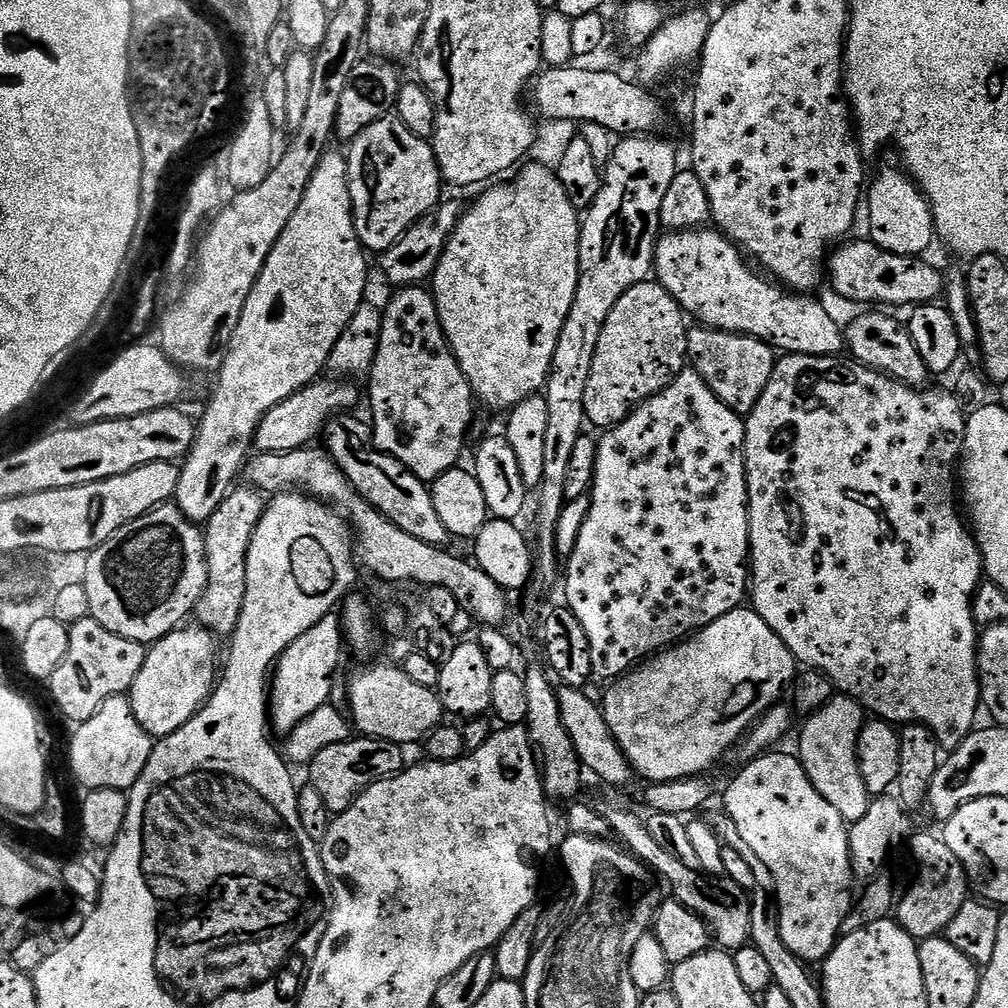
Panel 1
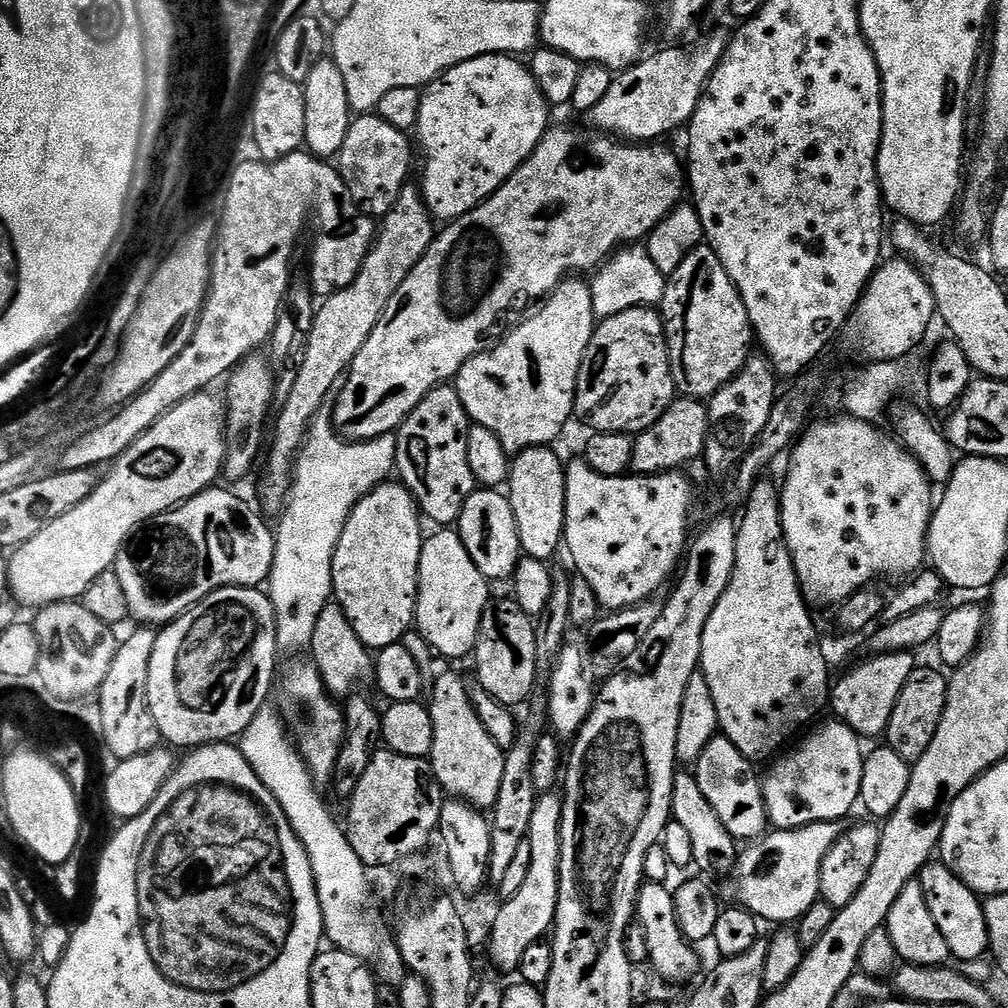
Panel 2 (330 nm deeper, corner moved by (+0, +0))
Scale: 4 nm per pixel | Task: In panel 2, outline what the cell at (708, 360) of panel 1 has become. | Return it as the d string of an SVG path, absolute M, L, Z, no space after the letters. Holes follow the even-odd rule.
M695 248L690 254L686 254L682 266L678 266L678 270L667 277L662 315L665 322L664 333L668 339L670 370L676 383L676 391L681 397L707 401L744 369L744 363L750 355L748 347L754 344L752 323L730 274L726 274L726 266L722 266L718 254L714 254L712 248Z

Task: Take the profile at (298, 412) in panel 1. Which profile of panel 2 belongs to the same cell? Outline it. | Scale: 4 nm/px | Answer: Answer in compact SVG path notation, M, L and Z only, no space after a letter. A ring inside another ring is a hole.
M549 127L541 138L540 145L530 154L530 158L526 158L526 162L522 167L494 195L489 196L487 200L483 200L477 208L470 210L465 216L460 216L451 221L445 227L448 229L445 232L443 229L433 239L432 245L426 250L426 254L417 262L414 270L410 270L406 282L402 282L402 286L398 286L398 290L390 298L382 318L378 318L370 338L366 338L366 346L362 346L362 350L358 350L358 354L352 360L352 365L347 370L346 379L339 389L339 392L341 391L340 397L337 398L336 405L334 405L335 400L331 405L332 426L345 440L349 442L373 440L379 436L395 433L399 429L400 423L418 406L418 402L422 402L422 398L426 398L426 394L430 394L430 390L455 381L456 375L460 373L460 367L472 356L477 356L485 347L484 339L495 330L496 323L499 320L504 320L507 316L517 315L516 317L519 317L521 314L527 313L533 306L547 300L549 294L563 280L569 279L573 274L591 273L593 270L600 268L601 264L621 246L635 245L637 242L643 241L651 234L652 225L657 224L662 218L666 218L669 212L677 204L681 203L681 157L679 160L670 149L663 148L663 143L660 142L653 143L651 147L633 146L631 143L621 142L619 139L599 130L585 128ZM635 188L640 192L648 192L648 221L646 224L636 224L636 207L639 206L640 200L632 193Z

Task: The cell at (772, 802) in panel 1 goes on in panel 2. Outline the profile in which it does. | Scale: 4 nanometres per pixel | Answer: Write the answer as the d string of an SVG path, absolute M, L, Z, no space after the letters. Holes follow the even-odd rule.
M723 734L715 735L694 763L694 775L702 794L736 842L759 841L769 827L764 790L752 768L750 761L735 748L734 742Z

